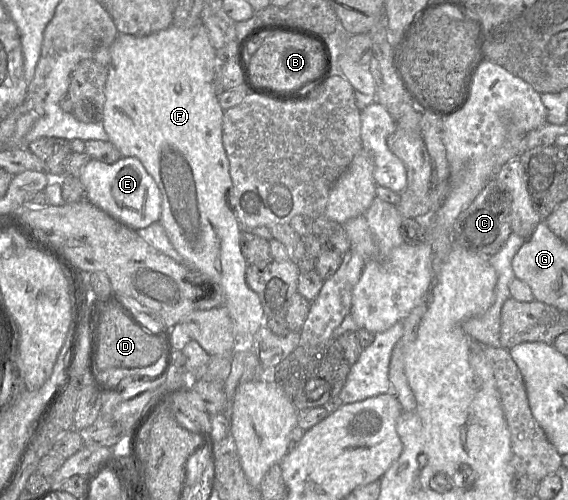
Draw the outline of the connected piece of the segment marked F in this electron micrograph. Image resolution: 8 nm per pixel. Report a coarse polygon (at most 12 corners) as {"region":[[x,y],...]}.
{"region":[[202,23],[110,46],[102,125],[162,195],[170,242],[220,288],[246,282]]}

